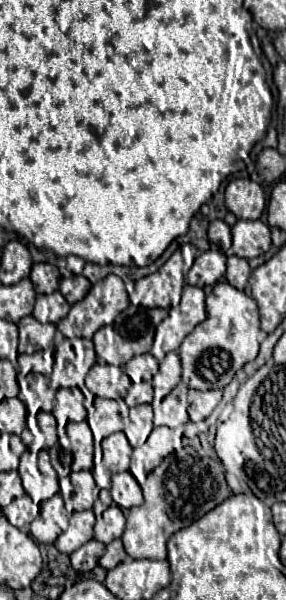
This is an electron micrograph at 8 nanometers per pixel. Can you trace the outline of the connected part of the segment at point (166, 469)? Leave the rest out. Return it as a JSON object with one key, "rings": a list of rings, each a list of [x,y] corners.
{"rings":[[[187,446],[181,452],[175,450],[151,476],[147,476],[143,484],[145,502],[137,508],[129,510],[127,526],[123,532],[123,546],[131,558],[151,558],[165,560],[167,558],[167,540],[181,528],[193,524],[201,516],[205,516],[211,508],[219,506],[223,500],[231,496],[229,486],[225,482],[221,462],[209,458],[207,454],[199,454],[195,448]]]}

